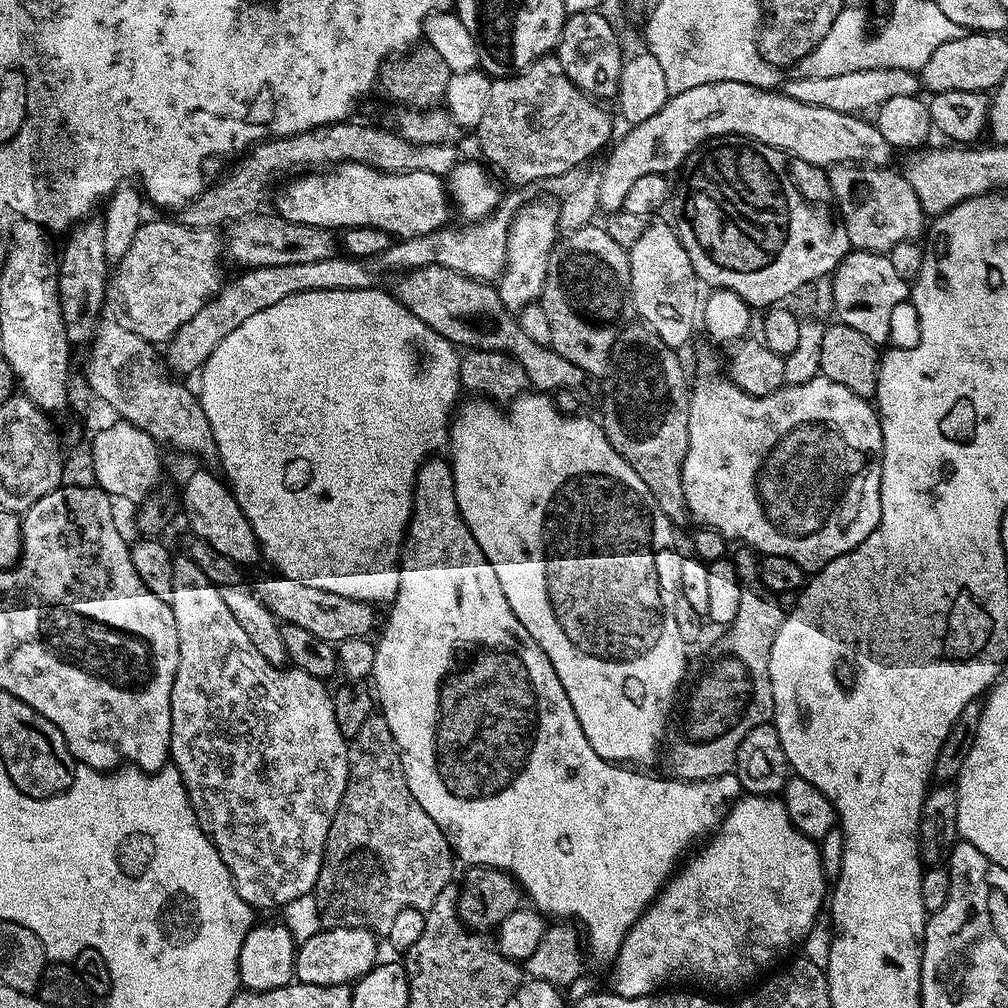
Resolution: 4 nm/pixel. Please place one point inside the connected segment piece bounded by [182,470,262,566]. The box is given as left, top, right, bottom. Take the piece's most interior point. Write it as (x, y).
(213, 513)

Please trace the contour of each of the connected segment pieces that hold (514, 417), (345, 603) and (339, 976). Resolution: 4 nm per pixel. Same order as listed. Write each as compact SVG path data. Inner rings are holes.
M535 390L513 400L509 412L503 412L505 409L490 399L466 400L457 407L450 421L450 463L458 510L466 526L470 526L474 542L482 546L482 554L486 554L490 566L494 566L494 574L498 574L498 582L502 582L502 594L506 594L510 610L514 610L518 622L526 626L530 638L534 638L534 642L542 646L546 658L550 658L554 674L558 674L562 690L566 690L566 698L570 698L570 706L574 706L574 714L578 714L582 734L586 734L586 742L594 746L594 754L611 760L617 766L644 766L655 754L656 747L658 752L665 739L669 727L668 711L672 708L676 687L688 664L688 656L684 653L687 652L686 646L678 635L678 625L674 619L682 559L681 553L676 553L676 540L672 537L674 525L666 518L666 514L662 514L658 502L654 502L654 494L650 494L646 482L642 482L642 478L630 470L630 462L626 462L626 458L622 458L622 454L610 446L603 427L595 419L592 421L587 420L583 414L568 415L560 412L551 395Z
M271 574L272 576L264 576L254 586L254 592L262 603L272 611L276 618L285 624L293 624L294 626L302 626L302 630L310 630L310 634L322 638L330 645L338 645L346 638L358 638L359 636L371 637L372 631L377 631L378 625L381 623L382 616L378 613L377 605L367 604L361 600L354 598L342 598L342 594L330 594L330 590L318 590L318 586L306 586L302 582L298 582L294 578L286 578L279 574Z
M328 926L314 938L299 941L296 949L295 979L310 986L351 985L378 963L376 956L377 933L369 928L345 928Z

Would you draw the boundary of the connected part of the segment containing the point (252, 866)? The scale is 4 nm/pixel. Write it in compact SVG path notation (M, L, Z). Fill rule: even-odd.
M187 554L177 555L174 559L174 594L171 598L174 618L178 622L178 674L174 678L174 690L170 694L170 760L180 771L180 777L188 791L194 814L200 827L212 839L212 847L226 862L232 875L232 885L236 892L254 910L260 908L283 909L290 902L308 896L315 889L318 874L324 861L326 838L330 834L330 826L336 817L338 806L342 802L342 794L348 781L348 746L349 741L338 730L338 722L334 716L333 693L328 692L329 685L325 681L306 674L306 670L291 666L276 667L262 658L257 647L250 642L249 635L242 630L241 624L224 601L220 589Z

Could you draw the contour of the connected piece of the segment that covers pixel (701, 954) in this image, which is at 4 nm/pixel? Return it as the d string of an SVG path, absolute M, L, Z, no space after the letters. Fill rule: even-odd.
M744 794L741 797L729 807L722 826L703 845L705 848L697 856L689 855L682 866L677 867L666 890L656 895L652 905L626 934L610 965L610 988L617 996L650 996L663 989L667 980L677 980L680 986L700 980L704 987L701 989L716 994L736 992L755 976L763 977L780 948L803 945L808 931L821 915L820 907L826 904L826 877L822 870L820 845L794 827L783 799L775 795Z

